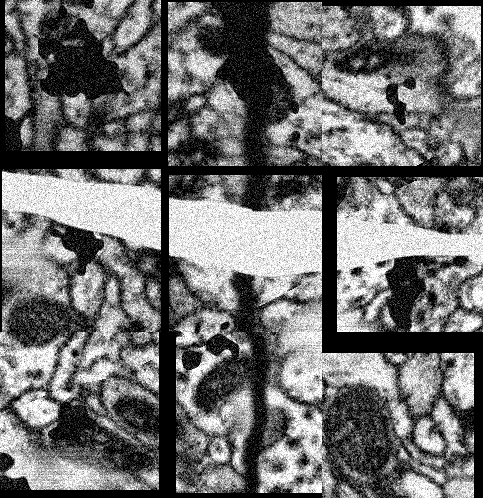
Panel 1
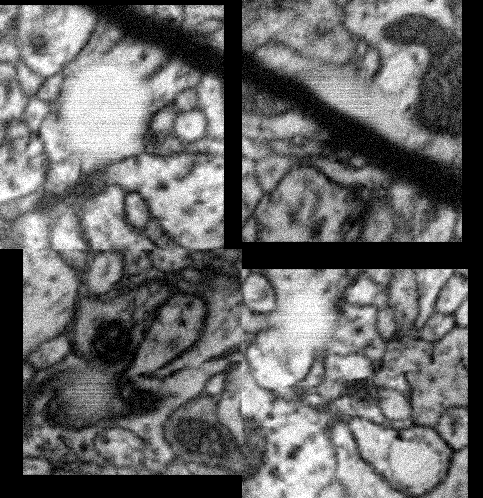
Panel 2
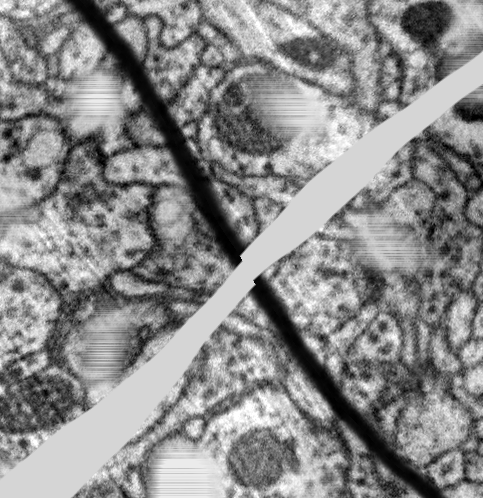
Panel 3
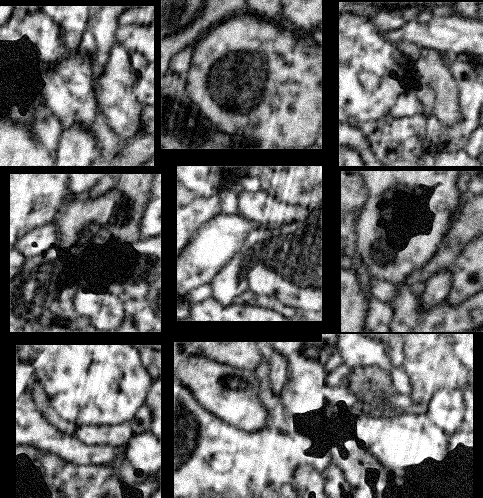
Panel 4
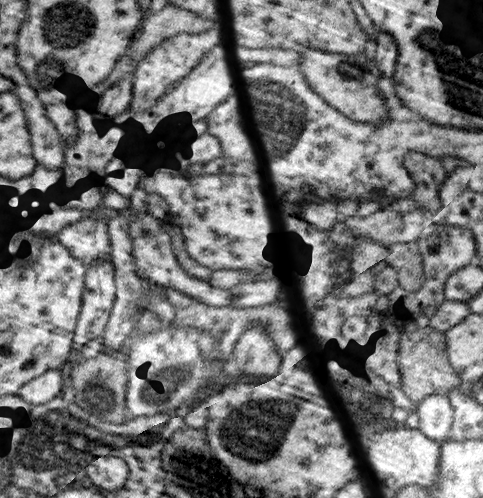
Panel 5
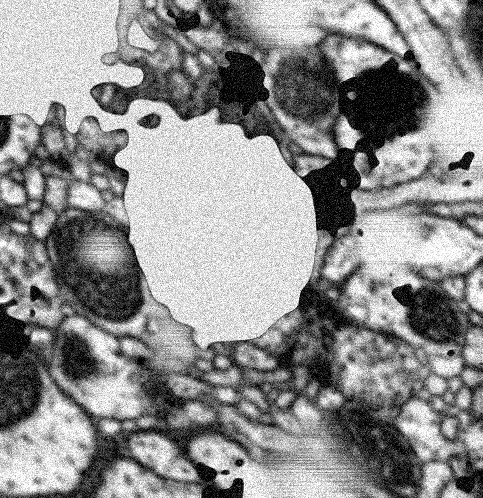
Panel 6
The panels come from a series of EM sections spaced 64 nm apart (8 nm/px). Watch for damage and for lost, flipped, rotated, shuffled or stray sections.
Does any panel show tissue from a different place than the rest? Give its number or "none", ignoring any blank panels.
6

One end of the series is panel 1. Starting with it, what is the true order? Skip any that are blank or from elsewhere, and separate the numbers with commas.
1, 5, 4, 2, 3

